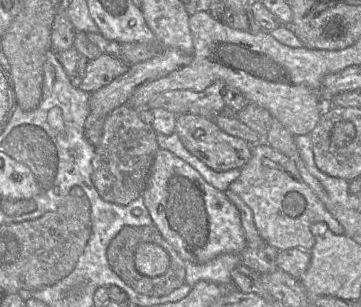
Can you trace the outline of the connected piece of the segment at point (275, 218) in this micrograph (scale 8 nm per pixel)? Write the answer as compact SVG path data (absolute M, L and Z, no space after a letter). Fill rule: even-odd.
M263 140L251 146L250 160L241 167L239 177L229 189L251 209L255 227L265 243L279 251L291 248L311 251L315 244L311 225L315 222L325 223L335 235L345 234L342 225L303 181L292 160Z

